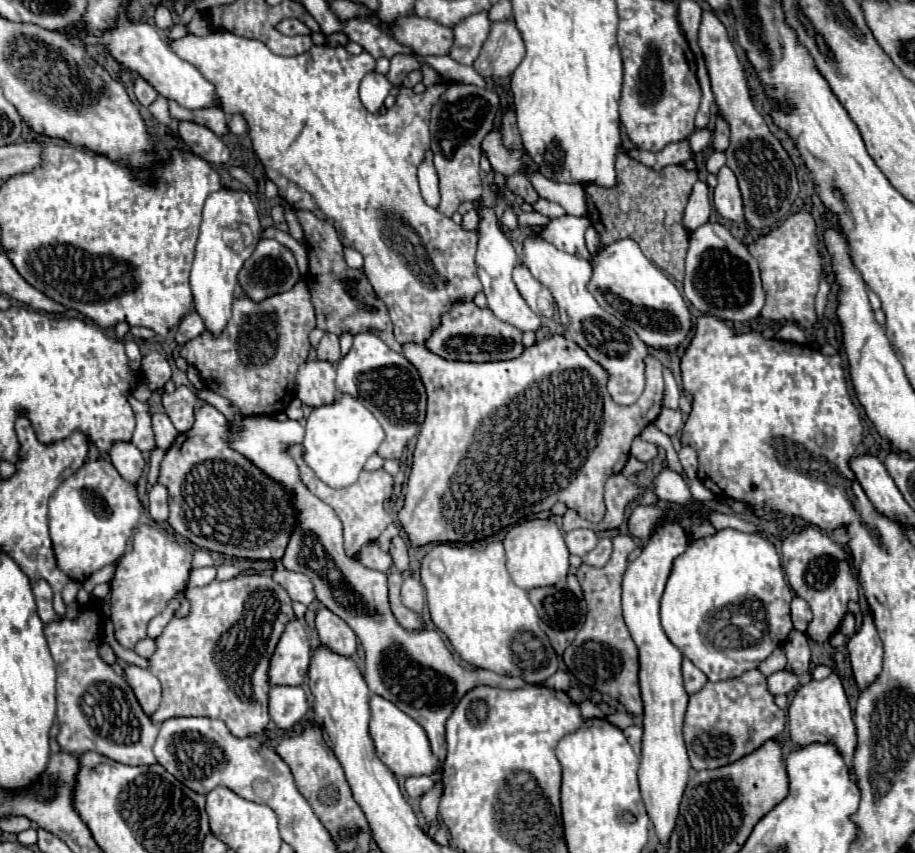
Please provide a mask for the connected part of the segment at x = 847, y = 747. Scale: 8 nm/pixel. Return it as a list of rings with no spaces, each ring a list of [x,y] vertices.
[[[832,673],[830,677],[822,679],[822,681],[808,681],[806,685],[802,685],[788,709],[788,719],[790,719],[790,739],[792,743],[804,747],[804,745],[812,745],[812,743],[832,743],[840,755],[844,757],[848,771],[850,771],[850,779],[856,783],[856,775],[852,771],[852,759],[854,759],[854,751],[856,751],[856,727],[852,721],[852,709],[850,703],[846,699],[842,681],[836,673]]]

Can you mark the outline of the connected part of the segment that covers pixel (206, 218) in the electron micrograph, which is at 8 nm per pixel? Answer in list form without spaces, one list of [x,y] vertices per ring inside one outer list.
[[[216,191],[206,199],[196,255],[190,271],[190,289],[194,295],[196,313],[202,317],[206,331],[210,331],[214,337],[218,337],[228,325],[236,275],[242,263],[250,257],[250,251],[254,251],[260,235],[260,219],[246,191]]]

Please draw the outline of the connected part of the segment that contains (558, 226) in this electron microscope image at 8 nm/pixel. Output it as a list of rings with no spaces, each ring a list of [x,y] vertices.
[[[564,215],[558,219],[550,219],[548,225],[544,225],[538,231],[538,237],[552,243],[560,251],[572,253],[582,259],[590,259],[590,251],[586,249],[586,243],[584,243],[584,233],[586,233],[588,225],[590,223],[586,217]]]

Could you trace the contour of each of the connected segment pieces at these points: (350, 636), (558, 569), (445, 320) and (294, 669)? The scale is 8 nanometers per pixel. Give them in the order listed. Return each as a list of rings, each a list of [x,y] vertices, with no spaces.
[[[320,609],[316,615],[318,645],[338,655],[350,657],[356,651],[356,633],[330,609]]]
[[[534,519],[514,525],[504,537],[506,549],[506,569],[512,581],[522,589],[548,587],[558,583],[568,575],[568,549],[564,543],[564,533],[550,519]]]
[[[458,301],[452,311],[442,317],[442,327],[434,331],[434,335],[426,341],[430,351],[442,355],[444,359],[458,359],[458,361],[500,361],[500,359],[514,359],[522,355],[522,333],[508,323],[502,323],[494,317],[490,309],[480,309],[474,303]]]
[[[292,619],[270,659],[268,681],[270,685],[302,685],[310,663],[310,643],[298,619]]]

